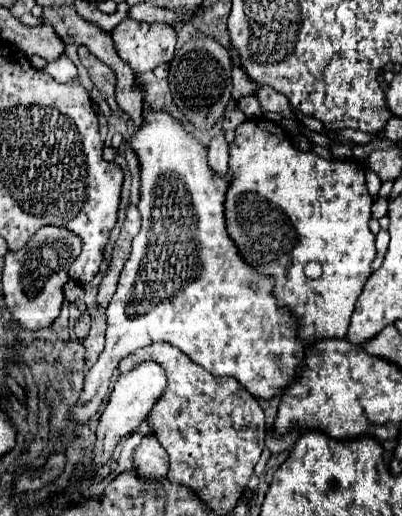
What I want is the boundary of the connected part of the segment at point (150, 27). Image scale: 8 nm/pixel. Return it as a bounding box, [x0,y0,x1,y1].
[112,17,178,73]

